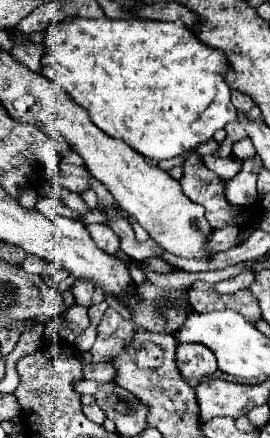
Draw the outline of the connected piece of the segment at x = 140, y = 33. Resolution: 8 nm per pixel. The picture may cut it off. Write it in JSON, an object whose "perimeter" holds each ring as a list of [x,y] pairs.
{"perimeter":[[[72,17],[72,19],[64,19],[58,21],[58,25],[50,25],[46,29],[44,35],[44,57],[42,57],[42,69],[40,73],[50,77],[54,83],[58,83],[80,107],[84,107],[92,119],[92,123],[106,131],[110,137],[114,139],[122,139],[126,145],[130,145],[132,149],[136,149],[140,155],[144,155],[150,161],[162,161],[162,159],[172,159],[184,151],[190,151],[194,147],[198,147],[200,143],[206,143],[212,139],[212,135],[222,129],[226,123],[236,119],[236,107],[230,101],[230,87],[224,81],[224,75],[230,71],[228,63],[226,63],[226,55],[218,49],[212,49],[204,43],[198,41],[198,37],[190,31],[190,27],[182,25],[182,21],[172,21],[172,23],[164,23],[164,21],[144,21],[144,19],[82,19],[82,17]]]}

